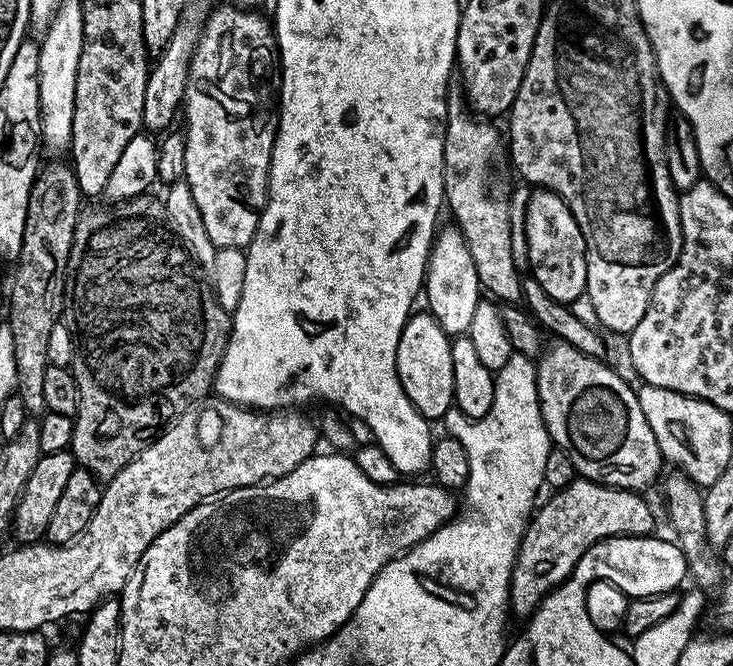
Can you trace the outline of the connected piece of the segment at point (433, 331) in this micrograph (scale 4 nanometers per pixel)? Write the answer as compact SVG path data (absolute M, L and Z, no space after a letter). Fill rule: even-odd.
M427 310L417 311L408 317L406 326L398 342L396 369L402 382L402 390L410 398L410 402L424 415L425 420L435 422L453 407L454 394L454 362L450 362L452 340L438 326L438 322Z

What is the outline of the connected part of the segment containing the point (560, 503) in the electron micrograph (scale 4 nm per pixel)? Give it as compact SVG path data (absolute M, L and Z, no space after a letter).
M578 478L570 486L553 491L552 497L535 509L516 551L512 581L506 585L511 611L531 617L536 607L574 570L574 566L599 540L611 536L651 536L656 524L652 508L639 492L612 488Z

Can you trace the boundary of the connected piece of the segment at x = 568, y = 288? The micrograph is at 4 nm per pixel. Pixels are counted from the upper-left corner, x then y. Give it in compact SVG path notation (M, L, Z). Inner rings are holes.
M547 190L533 193L524 208L524 240L528 243L530 275L557 304L575 305L575 300L585 295L586 286L586 246L582 230L560 196Z

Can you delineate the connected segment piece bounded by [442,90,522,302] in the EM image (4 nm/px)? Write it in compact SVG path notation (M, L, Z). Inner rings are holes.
M449 91L448 95L448 121L444 127L444 165L442 166L442 174L444 175L444 202L447 211L452 211L455 227L460 229L460 233L466 238L466 247L470 250L470 258L474 258L474 270L478 270L478 278L480 279L481 289L485 293L491 294L497 301L500 302L516 302L521 299L520 282L522 272L516 269L516 260L512 257L512 212L508 209L508 200L504 196L495 196L492 193L492 163L496 160L496 155L502 152L502 132L495 128L495 123L489 122L484 118L477 118L470 111L463 95L459 91Z

